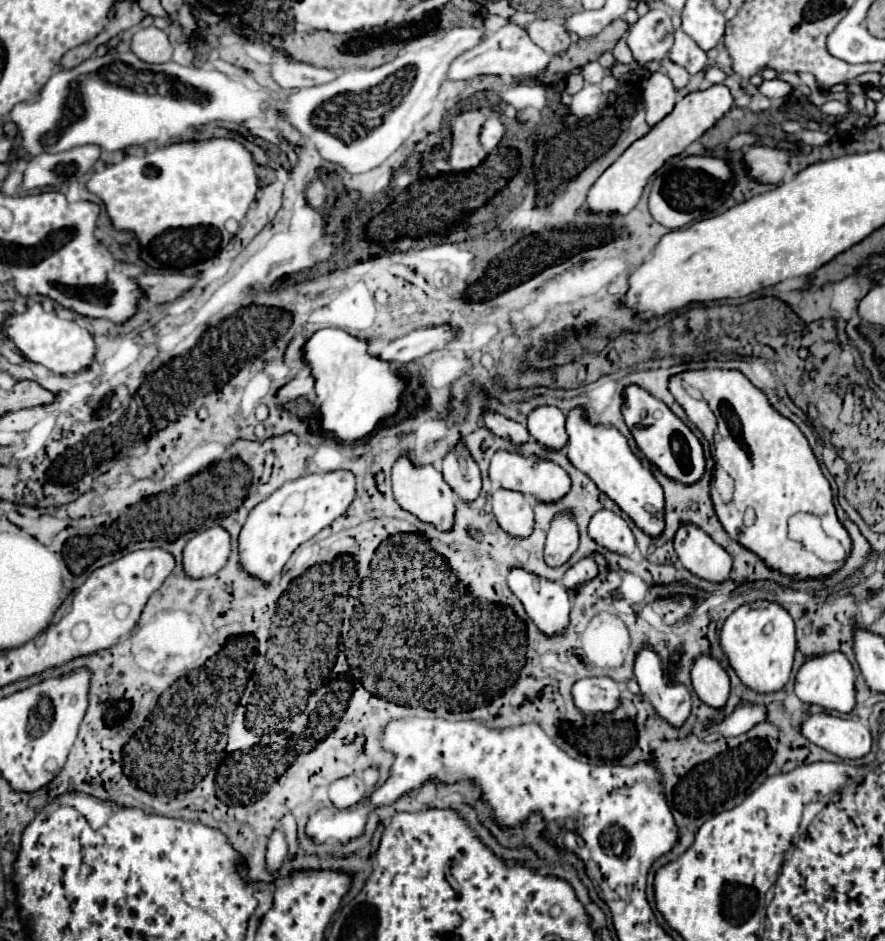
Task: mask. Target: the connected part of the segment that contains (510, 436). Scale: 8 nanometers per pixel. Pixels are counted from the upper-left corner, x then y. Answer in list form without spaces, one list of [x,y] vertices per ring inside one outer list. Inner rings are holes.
[[[486,411],[484,413],[484,423],[494,435],[498,435],[502,439],[508,439],[508,441],[512,441],[516,445],[524,445],[524,443],[530,441],[530,433],[528,433],[526,425],[514,423],[514,421],[510,421],[510,419],[506,419],[506,417],[498,415],[498,413]]]

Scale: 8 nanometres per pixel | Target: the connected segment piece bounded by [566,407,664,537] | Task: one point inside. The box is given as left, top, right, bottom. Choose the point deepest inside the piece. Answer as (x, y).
(602, 453)

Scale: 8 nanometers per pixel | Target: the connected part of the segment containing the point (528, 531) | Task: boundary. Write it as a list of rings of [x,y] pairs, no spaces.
[[[498,487],[492,495],[492,507],[498,525],[512,537],[530,537],[534,531],[532,503],[516,491]]]

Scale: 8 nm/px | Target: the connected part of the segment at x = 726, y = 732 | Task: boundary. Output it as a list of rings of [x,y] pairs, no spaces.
[[[740,703],[730,717],[726,717],[720,725],[706,723],[700,731],[702,741],[714,741],[718,737],[734,737],[746,733],[750,727],[766,719],[766,709],[762,705]]]

